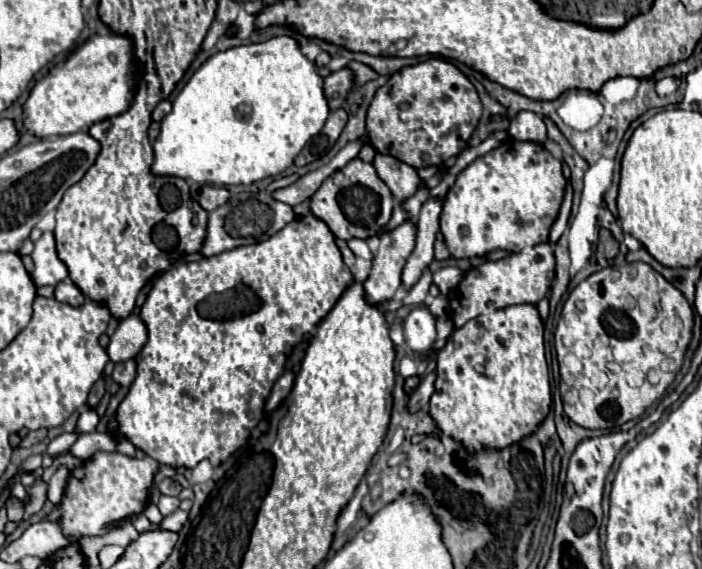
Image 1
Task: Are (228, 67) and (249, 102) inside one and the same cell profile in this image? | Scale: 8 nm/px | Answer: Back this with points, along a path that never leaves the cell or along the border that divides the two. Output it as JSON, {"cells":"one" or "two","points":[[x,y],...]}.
{"cells":"one","points":[[244,92]]}

